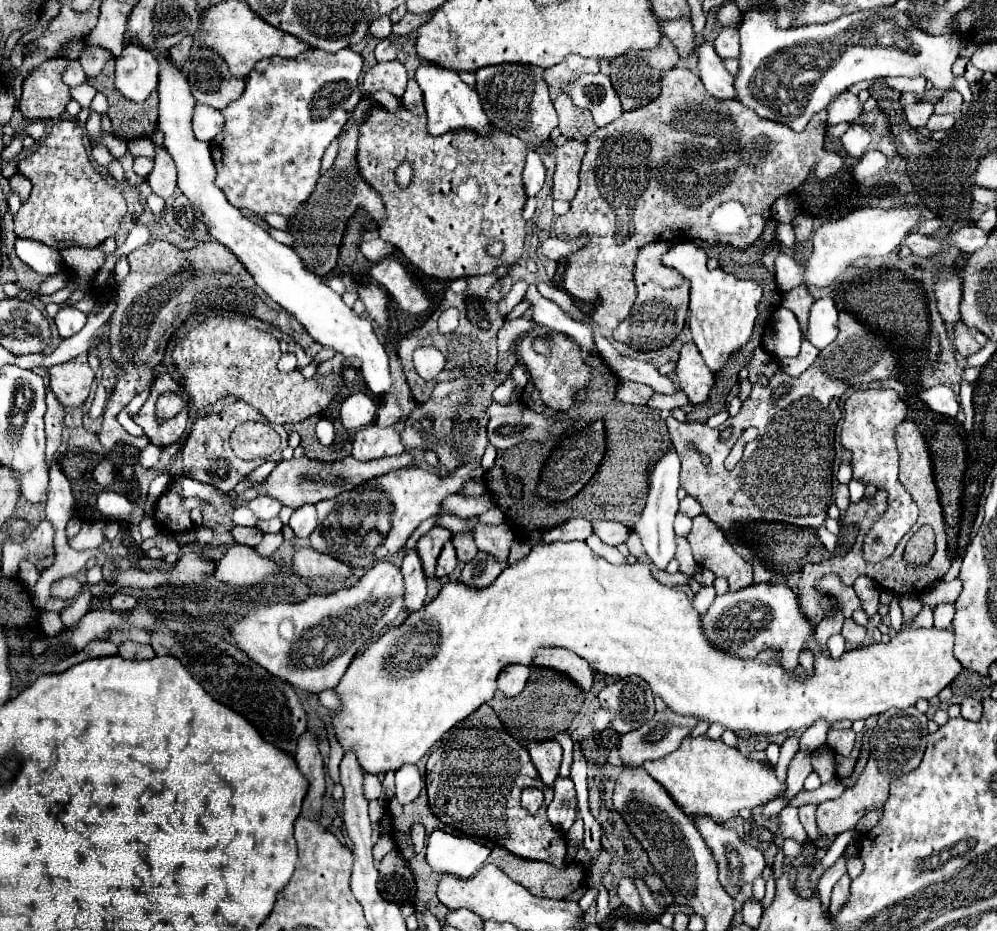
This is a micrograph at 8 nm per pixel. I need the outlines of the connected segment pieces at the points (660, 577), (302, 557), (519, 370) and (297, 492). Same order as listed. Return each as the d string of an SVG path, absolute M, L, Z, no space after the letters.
M647 558L647 563L650 565L652 575L663 585L671 587L673 585L687 584L689 582L690 577L681 572L677 572L675 574L668 574L660 571L654 566L654 564L652 564L649 558Z
M304 547L304 549L296 551L292 569L302 577L326 579L330 583L346 581L354 573L354 569L348 567L346 563L340 563L338 559L334 559L330 555L318 553L312 547Z
M516 361L516 367L512 369L512 377L514 377L514 381L516 381L516 387L526 387L526 383L528 383L528 373L526 373L526 367L522 365L522 361Z
M402 453L398 457L384 457L384 459L376 459L376 461L356 461L352 457L346 457L342 461L332 461L332 463L324 463L324 461L316 461L316 459L308 459L308 457L300 457L300 459L290 459L290 461L280 461L276 465L276 469L270 473L270 477L256 485L254 489L278 499L282 505L288 505L292 509L302 507L304 503L318 503L324 499L332 499L344 491L350 491L374 477L404 469L404 467L412 467L416 465L414 457L410 453Z

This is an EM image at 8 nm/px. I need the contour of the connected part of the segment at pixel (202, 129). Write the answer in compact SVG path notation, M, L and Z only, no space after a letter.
M196 105L194 135L200 141L212 141L224 129L224 117L218 109L208 105Z

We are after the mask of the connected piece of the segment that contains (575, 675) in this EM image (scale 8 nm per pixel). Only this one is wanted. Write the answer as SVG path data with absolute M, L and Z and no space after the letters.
M558 647L540 651L540 655L536 655L536 659L532 663L536 667L548 667L552 671L566 675L584 693L588 693L592 689L592 681L594 681L592 669L588 667L588 663L584 663L584 659L580 659L578 655L572 655L572 651L564 651Z

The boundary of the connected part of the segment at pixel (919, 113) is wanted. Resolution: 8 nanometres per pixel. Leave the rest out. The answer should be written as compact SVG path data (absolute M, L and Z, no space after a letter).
M920 101L920 103L912 103L912 105L904 107L906 121L914 129L926 127L926 121L932 115L932 111L934 111L934 101Z

